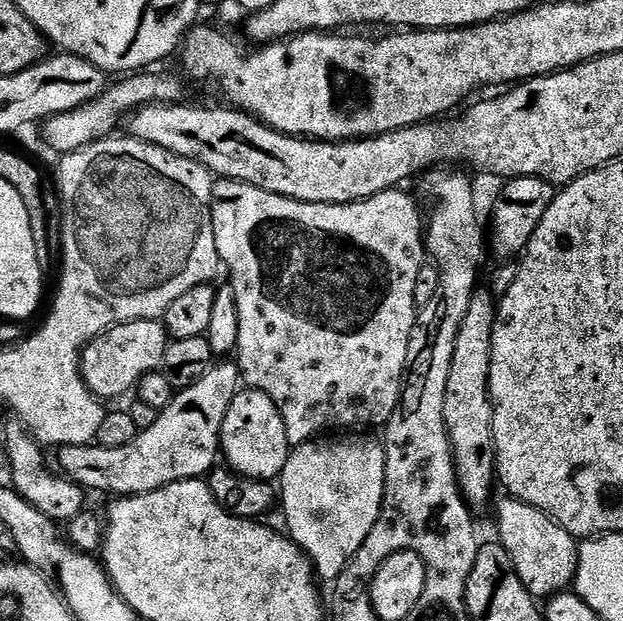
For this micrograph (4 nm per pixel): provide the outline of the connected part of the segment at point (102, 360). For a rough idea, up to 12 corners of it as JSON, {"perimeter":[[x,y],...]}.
{"perimeter":[[162,320],[105,330],[79,361],[87,390],[125,396],[162,370]]}

